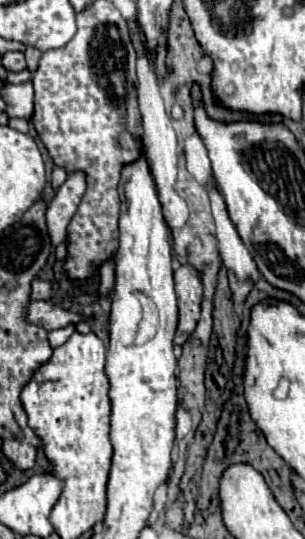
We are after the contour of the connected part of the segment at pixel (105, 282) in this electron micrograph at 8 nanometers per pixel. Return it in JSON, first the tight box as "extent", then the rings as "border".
{"extent":[100,257,114,297],"border":[[[110,257],[100,267],[100,295],[106,297],[110,293],[110,289],[112,289],[112,285],[114,285],[114,261]]]}

